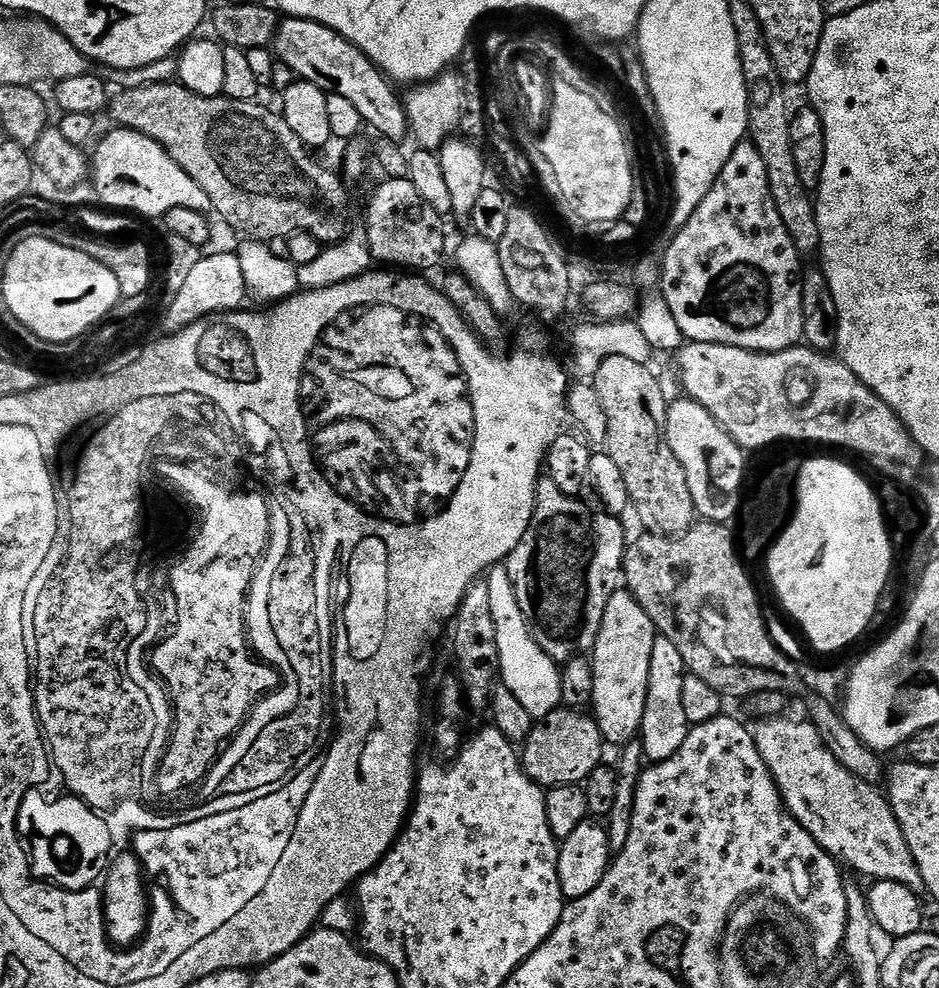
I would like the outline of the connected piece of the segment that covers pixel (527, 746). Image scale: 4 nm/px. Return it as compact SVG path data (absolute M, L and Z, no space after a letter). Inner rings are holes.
M561 706L555 708L550 714L539 717L533 723L528 739L522 745L522 767L524 773L545 790L567 784L583 785L591 772L605 759L603 758L604 748L606 749L606 741L600 732L595 716L584 710L573 710Z

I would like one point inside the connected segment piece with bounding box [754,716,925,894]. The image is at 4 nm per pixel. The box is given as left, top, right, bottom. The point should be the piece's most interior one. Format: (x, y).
(849, 818)

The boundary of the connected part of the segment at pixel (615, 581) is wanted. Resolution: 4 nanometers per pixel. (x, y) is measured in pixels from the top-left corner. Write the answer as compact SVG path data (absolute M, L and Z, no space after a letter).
M550 478L540 479L530 526L506 561L532 637L558 664L592 650L606 602L622 584L626 539L621 521L603 510L591 512L584 502L564 494Z

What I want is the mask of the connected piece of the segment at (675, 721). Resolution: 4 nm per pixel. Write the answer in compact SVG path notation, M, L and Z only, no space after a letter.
M657 635L654 650L650 653L650 682L646 694L646 710L638 737L644 744L644 755L649 761L665 760L678 754L682 742L686 742L690 725L686 718L686 709L682 707L682 682L685 675L682 654L678 654L674 642L670 642L665 636Z

